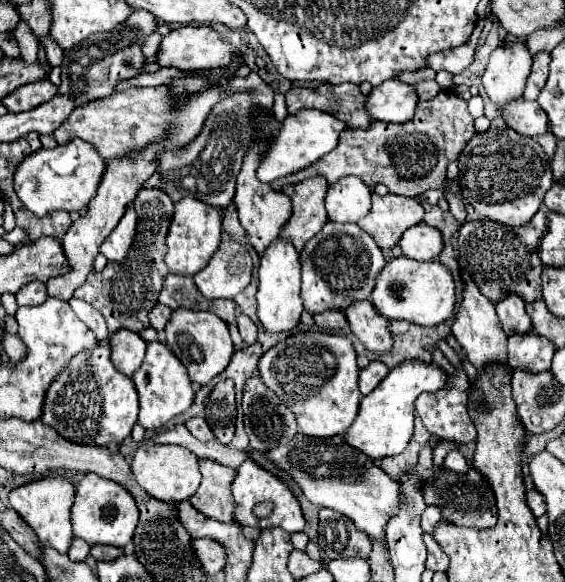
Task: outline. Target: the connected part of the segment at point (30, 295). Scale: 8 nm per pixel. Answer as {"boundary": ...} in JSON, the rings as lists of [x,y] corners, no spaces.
{"boundary":[[[29,282],[17,292],[19,306],[37,306],[37,304],[43,304],[47,298],[49,298],[47,286],[43,282]]]}

